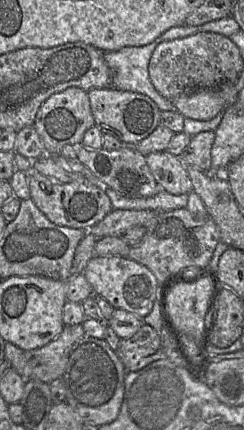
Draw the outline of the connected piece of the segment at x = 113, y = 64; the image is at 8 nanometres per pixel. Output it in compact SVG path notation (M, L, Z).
M183 24L181 26L175 26L169 28L159 37L157 37L153 42L147 45L129 46L129 47L123 47L118 50L104 52L103 57L111 71L111 87L118 90L125 90L144 94L148 96L161 111L176 110L172 103L172 100L169 100L164 96L162 96L151 83L148 73L149 60L151 58L154 49L160 43L188 37L196 33L198 33L198 29L195 29L195 26L187 26Z

